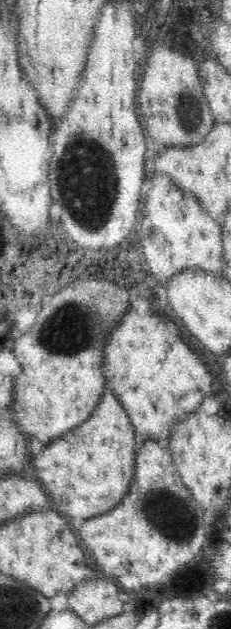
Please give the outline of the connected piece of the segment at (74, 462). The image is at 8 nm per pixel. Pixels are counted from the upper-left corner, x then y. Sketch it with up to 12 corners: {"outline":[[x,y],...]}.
{"outline":[[107,386],[89,420],[31,460],[51,508],[93,518],[135,474],[135,432]]}

